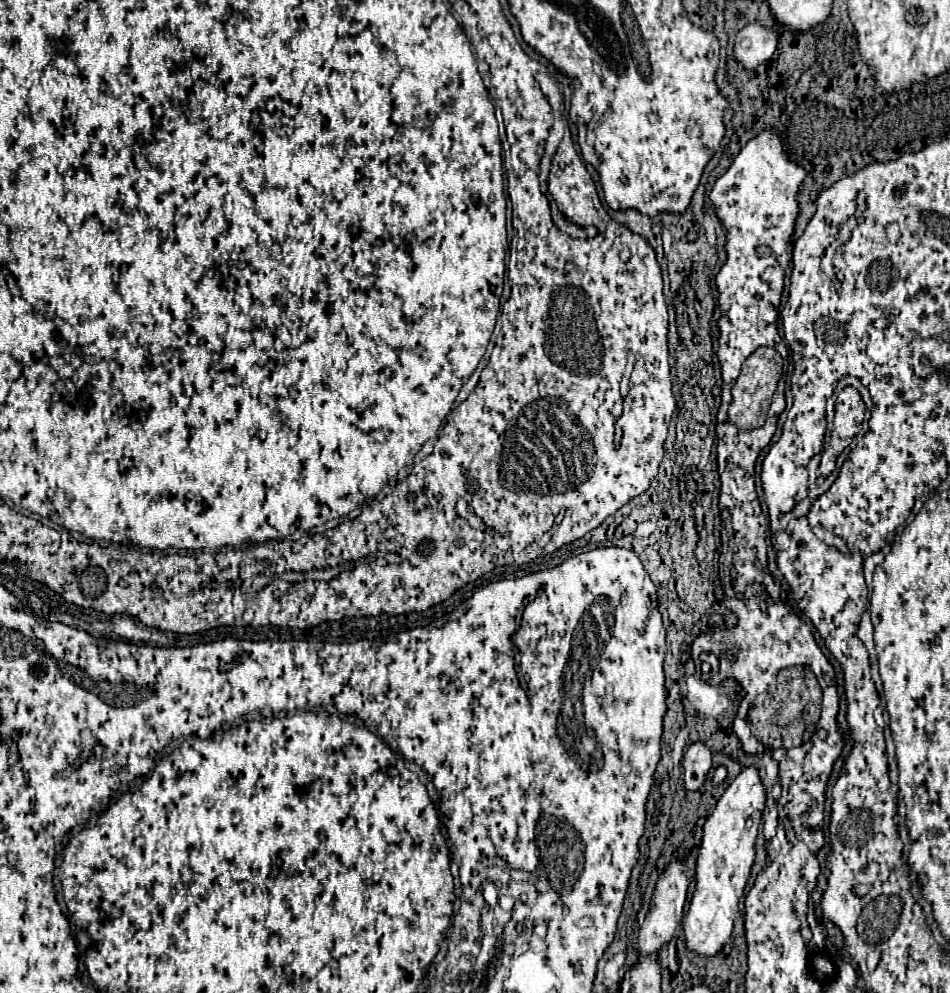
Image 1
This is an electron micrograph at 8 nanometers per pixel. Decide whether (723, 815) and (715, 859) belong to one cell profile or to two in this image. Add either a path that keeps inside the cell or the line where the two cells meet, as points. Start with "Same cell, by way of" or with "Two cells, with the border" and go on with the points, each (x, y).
Same cell, by way of (710, 855)

